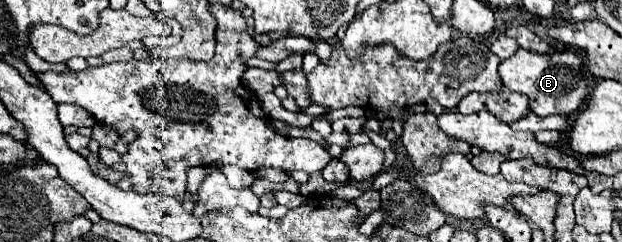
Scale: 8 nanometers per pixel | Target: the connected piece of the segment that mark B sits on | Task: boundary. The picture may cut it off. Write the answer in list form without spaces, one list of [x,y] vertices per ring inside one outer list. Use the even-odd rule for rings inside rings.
[[[517,49],[515,55],[499,63],[499,75],[507,89],[525,93],[529,97],[529,109],[539,117],[571,115],[579,111],[589,89],[589,81],[583,71],[583,59],[571,51],[553,51],[537,55],[527,53],[525,49]]]

